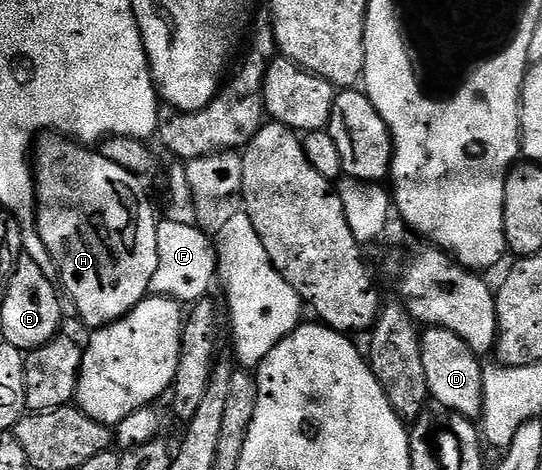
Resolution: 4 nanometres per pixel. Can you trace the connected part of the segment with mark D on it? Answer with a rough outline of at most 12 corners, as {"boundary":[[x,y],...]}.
{"boundary":[[420,334],[428,396],[450,414],[481,412],[483,368],[459,335]]}

